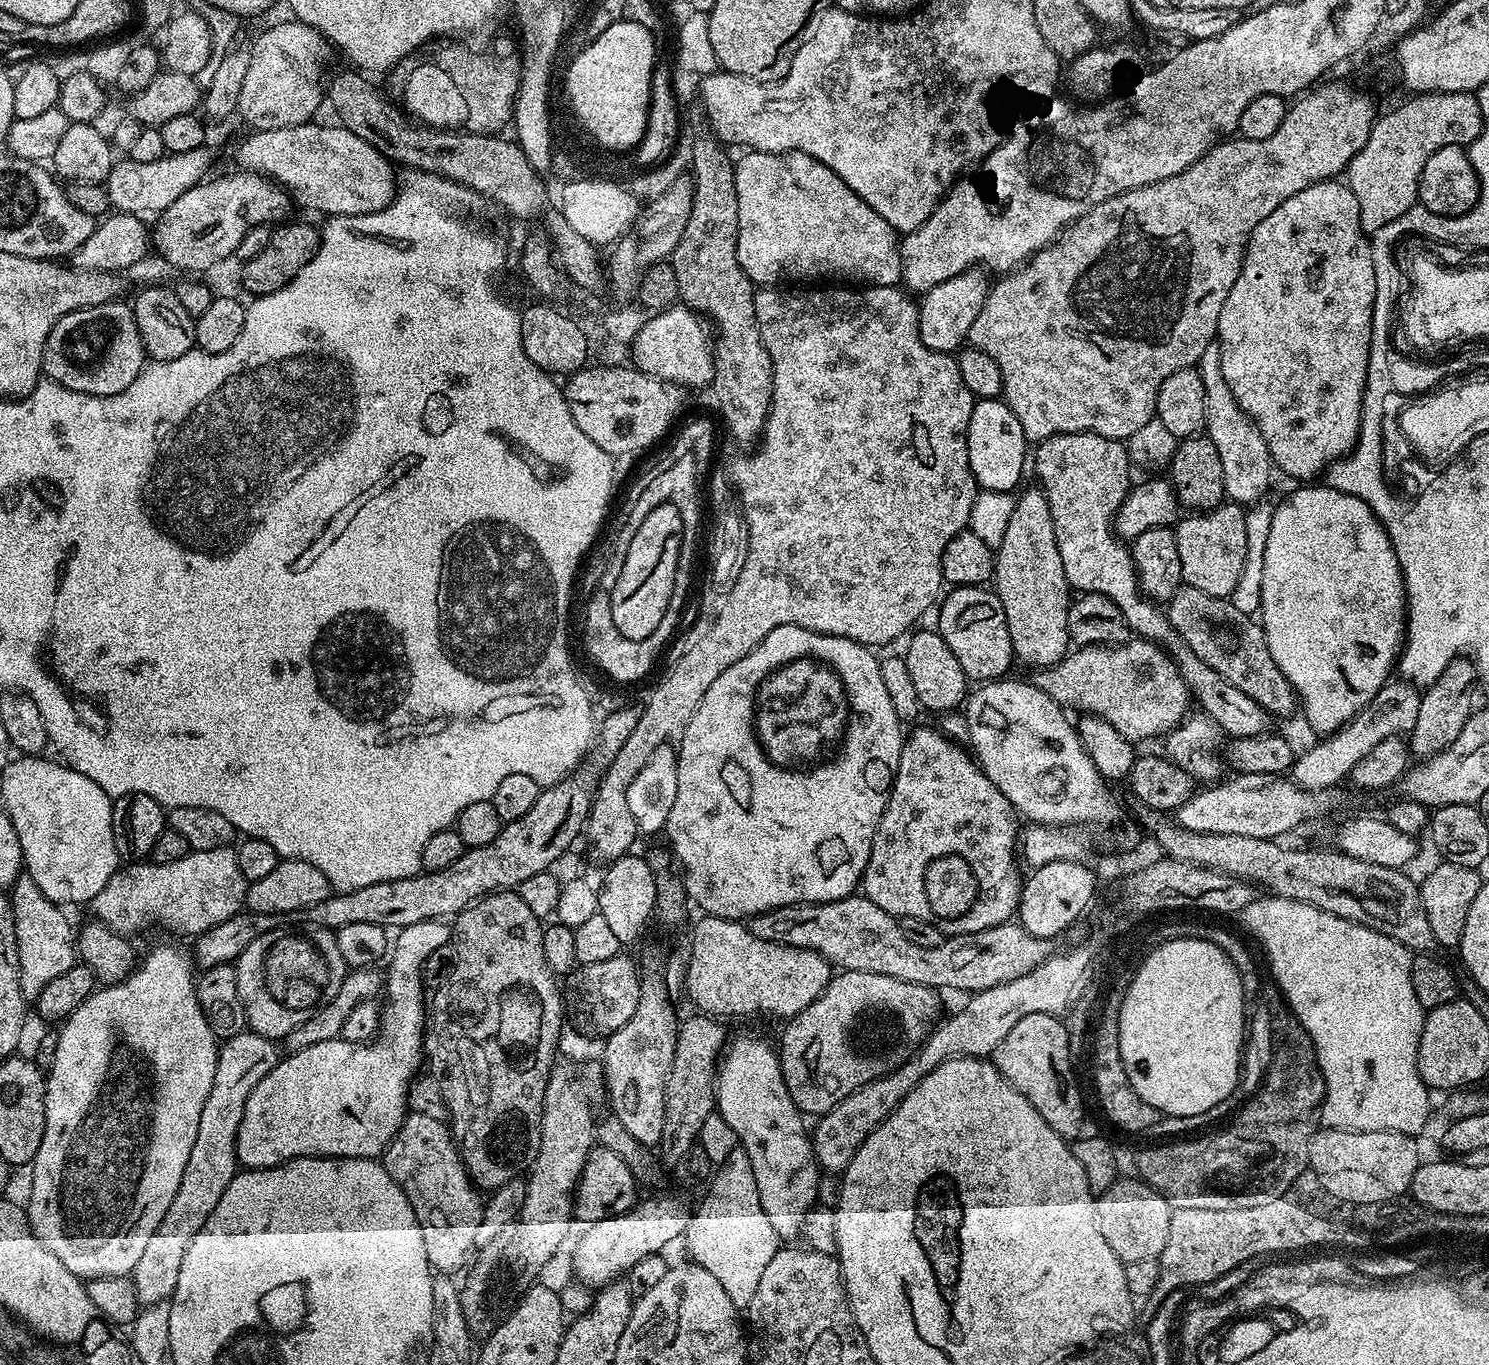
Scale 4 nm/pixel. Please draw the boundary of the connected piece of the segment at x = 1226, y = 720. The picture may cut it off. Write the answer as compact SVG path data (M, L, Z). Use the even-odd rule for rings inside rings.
M1071 432L1070 434L1058 434L1039 441L1034 448L1034 460L1036 456L1036 476L1039 487L1044 489L1046 498L1050 502L1050 514L1054 518L1054 538L1058 538L1058 554L1062 554L1062 570L1066 570L1069 589L1077 593L1093 592L1102 594L1122 610L1124 621L1129 629L1141 640L1151 640L1161 646L1170 647L1170 655L1176 661L1182 678L1188 687L1188 695L1193 701L1200 703L1199 711L1207 716L1225 737L1232 740L1249 739L1252 736L1263 736L1269 731L1270 717L1262 706L1254 702L1254 698L1246 698L1230 682L1218 674L1218 670L1210 670L1206 662L1202 662L1179 639L1176 631L1170 626L1167 615L1160 612L1155 603L1143 595L1140 583L1136 577L1136 563L1132 561L1131 551L1126 547L1114 531L1116 511L1122 506L1122 502L1128 496L1130 481L1128 481L1128 466L1130 459L1127 447L1121 441L1102 438L1096 432Z

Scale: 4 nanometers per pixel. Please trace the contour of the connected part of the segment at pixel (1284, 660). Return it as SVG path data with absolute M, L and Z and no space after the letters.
M1318 485L1296 486L1280 505L1277 503L1272 509L1270 534L1266 541L1266 550L1262 554L1262 598L1258 620L1264 630L1270 658L1274 658L1278 670L1296 693L1299 711L1301 713L1304 711L1309 726L1314 731L1320 732L1316 734L1333 734L1356 717L1393 675L1406 635L1406 597L1404 576L1400 572L1400 563L1394 554L1394 546L1390 542L1384 524L1374 514L1372 507L1357 496L1339 492L1336 488Z

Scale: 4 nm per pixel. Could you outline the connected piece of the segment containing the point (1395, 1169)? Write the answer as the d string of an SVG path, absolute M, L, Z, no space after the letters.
M1320 1128L1308 1143L1308 1166L1336 1200L1349 1205L1395 1201L1411 1189L1414 1174L1422 1163L1417 1142L1413 1136L1394 1131L1350 1132Z

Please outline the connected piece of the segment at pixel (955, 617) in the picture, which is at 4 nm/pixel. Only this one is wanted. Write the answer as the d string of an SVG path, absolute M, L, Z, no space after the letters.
M956 586L949 592L952 593L948 597L945 595L938 604L938 631L946 646L950 646L954 658L958 658L969 681L987 682L1007 677L1008 667L1014 664L1014 657L1010 630L1006 626L1006 614L995 591L984 586Z

